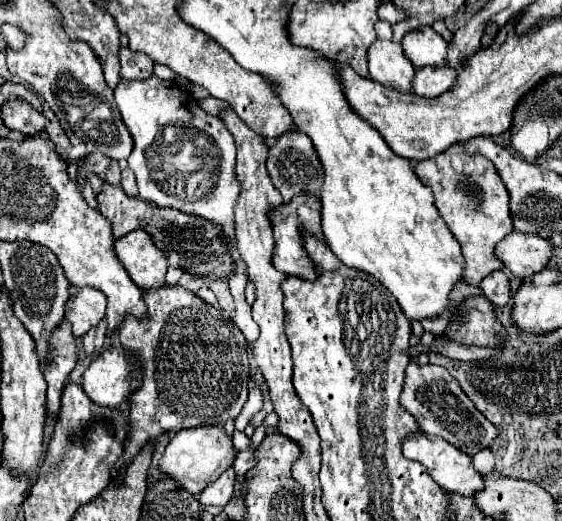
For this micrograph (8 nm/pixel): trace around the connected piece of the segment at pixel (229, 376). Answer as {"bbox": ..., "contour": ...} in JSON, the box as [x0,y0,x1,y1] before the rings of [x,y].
{"bbox":[118,286,250,474],"contour":[[[162,286],[158,290],[148,290],[144,292],[144,302],[148,308],[148,316],[144,318],[128,316],[118,330],[122,346],[140,360],[142,364],[140,372],[144,376],[142,386],[128,398],[132,406],[130,408],[132,432],[124,446],[122,468],[118,470],[120,474],[148,440],[158,438],[164,432],[174,434],[194,426],[206,426],[206,424],[224,426],[226,420],[238,418],[242,406],[248,400],[248,370],[250,370],[246,352],[248,346],[240,328],[230,318],[224,318],[220,310],[206,304],[204,300],[200,300],[196,294],[192,294],[182,286]]]}

